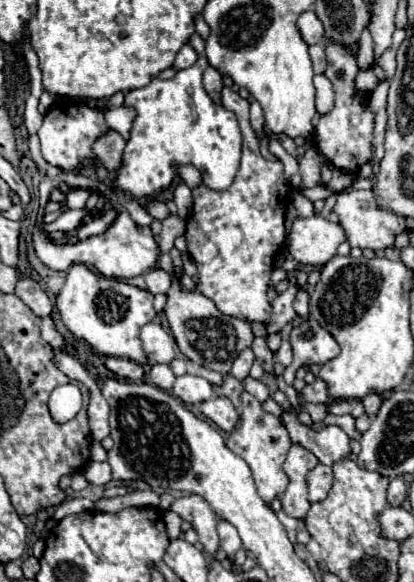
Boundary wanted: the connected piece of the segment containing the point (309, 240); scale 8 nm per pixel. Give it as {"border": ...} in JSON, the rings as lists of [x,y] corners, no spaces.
{"border":[[[321,215],[309,219],[297,217],[287,235],[287,251],[299,263],[325,265],[343,241],[345,231],[341,225]]]}

